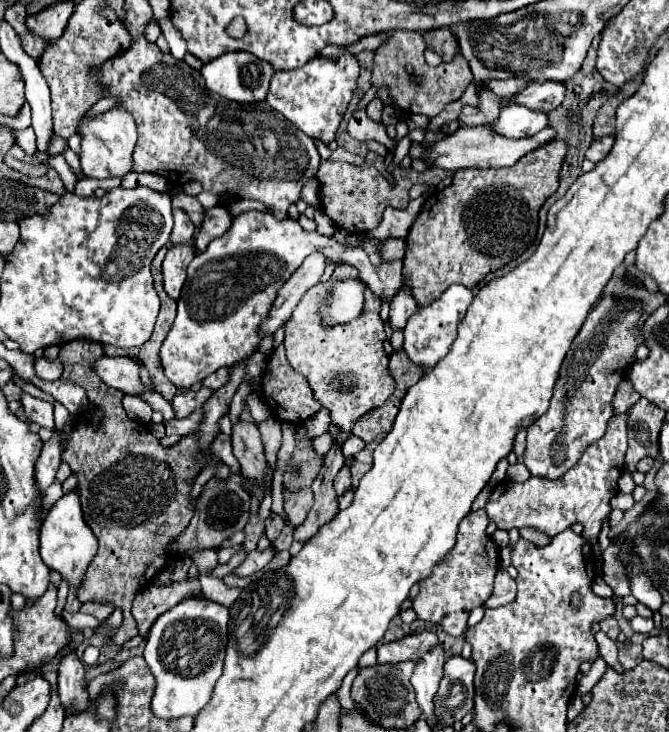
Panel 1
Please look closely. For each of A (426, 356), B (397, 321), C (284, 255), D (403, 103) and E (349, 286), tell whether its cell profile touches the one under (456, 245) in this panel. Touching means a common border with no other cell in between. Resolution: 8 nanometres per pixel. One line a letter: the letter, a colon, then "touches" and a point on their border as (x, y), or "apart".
A: touches (444, 291)
B: touches (412, 295)
C: touches (402, 272)
D: apart
E: apart

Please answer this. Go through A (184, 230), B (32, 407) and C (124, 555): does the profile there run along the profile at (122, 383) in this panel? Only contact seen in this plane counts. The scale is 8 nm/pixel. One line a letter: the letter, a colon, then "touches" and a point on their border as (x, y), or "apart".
A: apart
B: apart
C: touches (102, 379)

